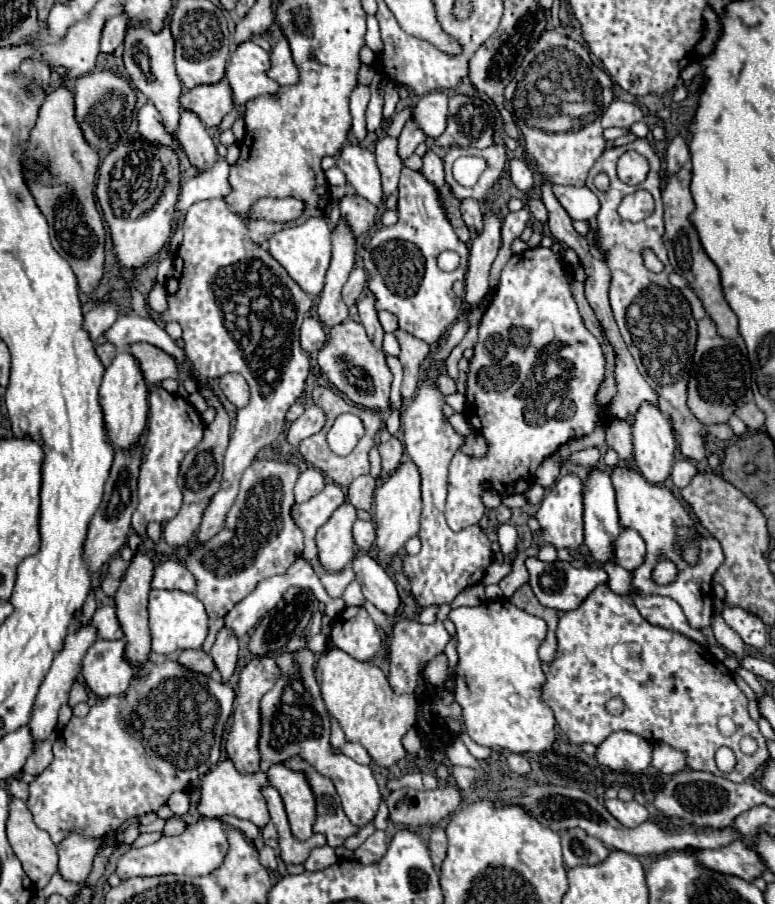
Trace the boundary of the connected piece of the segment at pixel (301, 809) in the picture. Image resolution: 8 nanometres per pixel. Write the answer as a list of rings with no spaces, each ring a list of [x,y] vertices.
[[[277,764],[271,766],[267,774],[269,784],[279,790],[285,802],[285,810],[295,838],[299,840],[311,838],[315,824],[315,796],[303,772],[295,772],[285,764]]]

